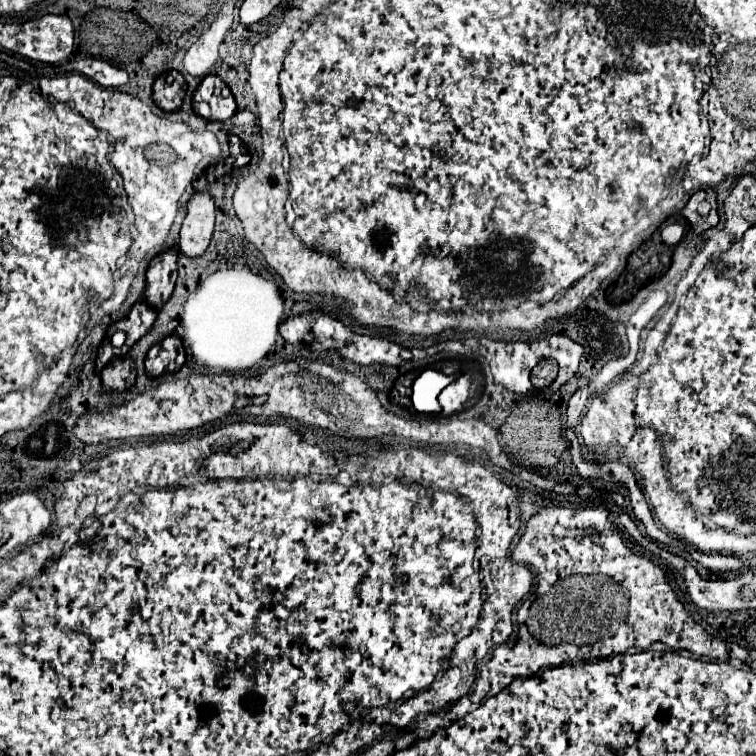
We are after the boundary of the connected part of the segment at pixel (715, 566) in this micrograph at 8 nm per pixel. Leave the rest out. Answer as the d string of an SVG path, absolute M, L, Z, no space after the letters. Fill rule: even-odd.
M691 550L692 558L703 564L705 568L713 572L727 572L727 570L737 570L741 568L741 558L735 556L725 556L725 554L703 554L698 550Z

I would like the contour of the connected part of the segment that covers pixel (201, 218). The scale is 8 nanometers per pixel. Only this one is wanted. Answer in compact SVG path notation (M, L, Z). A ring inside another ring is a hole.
M195 192L187 204L187 216L181 226L179 250L189 256L201 256L209 246L215 222L215 204L209 192Z

